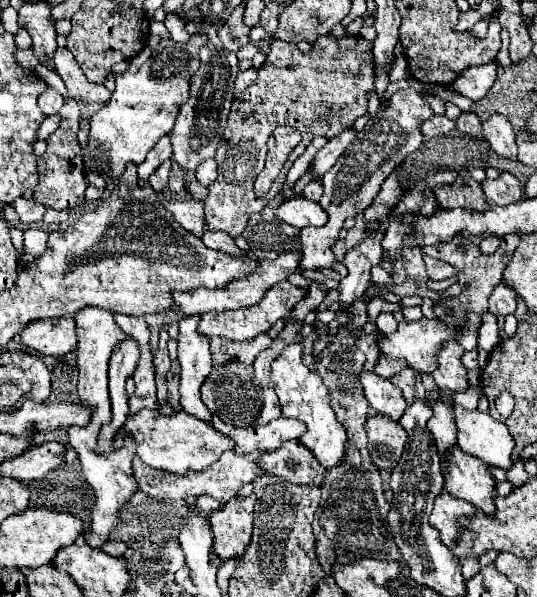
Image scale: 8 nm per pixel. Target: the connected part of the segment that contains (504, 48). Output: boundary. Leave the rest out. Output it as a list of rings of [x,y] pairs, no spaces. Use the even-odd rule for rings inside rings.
[[[502,28],[501,38],[502,38],[502,46],[500,48],[498,55],[496,56],[496,60],[502,66],[509,66],[512,64],[512,61],[509,57],[509,51],[508,51],[509,44],[510,44],[510,38],[509,38],[509,34],[505,28]]]

